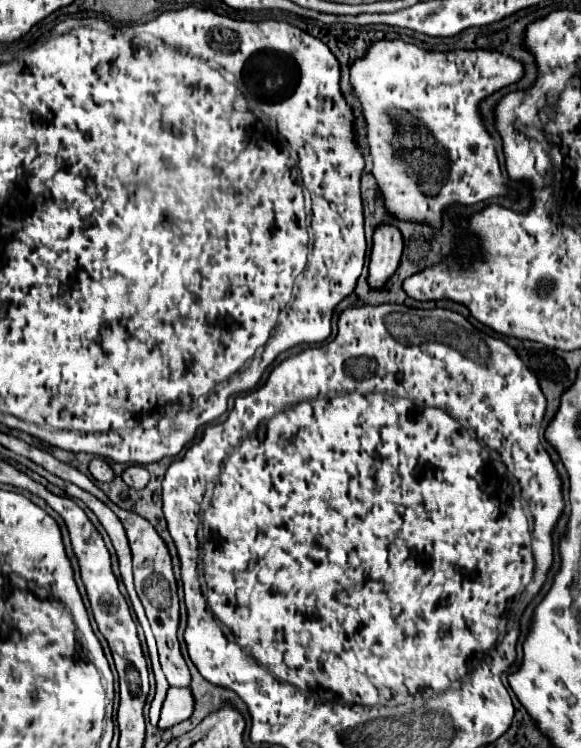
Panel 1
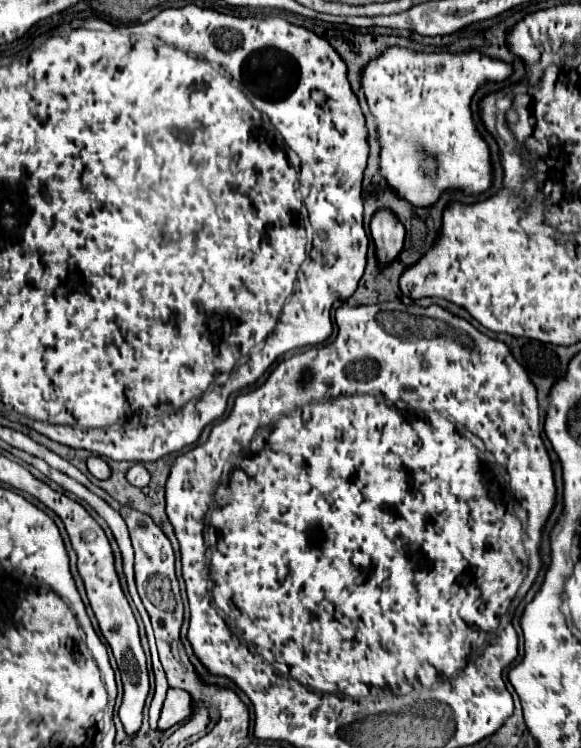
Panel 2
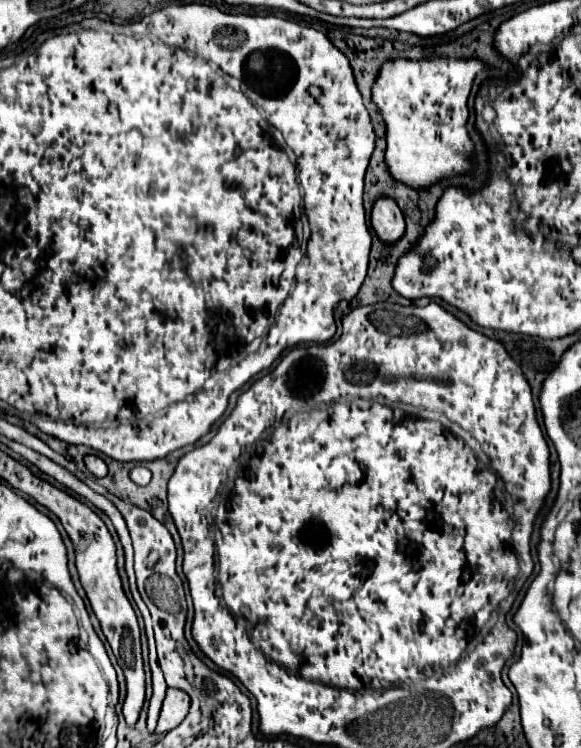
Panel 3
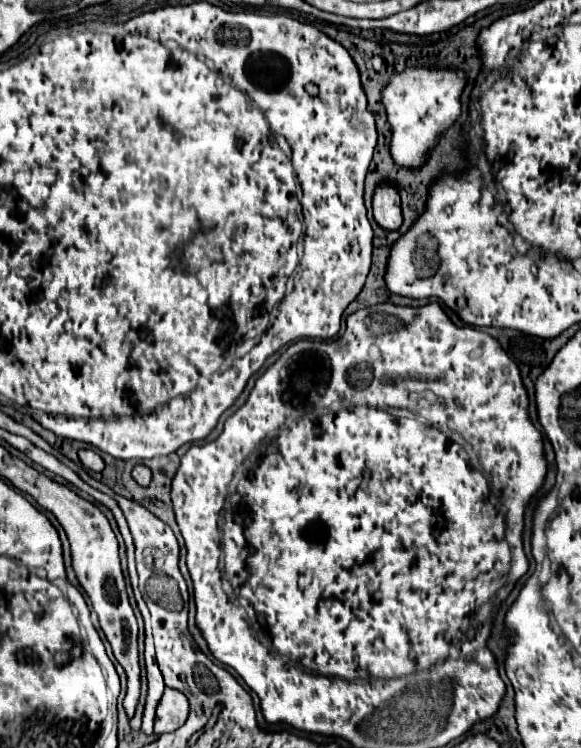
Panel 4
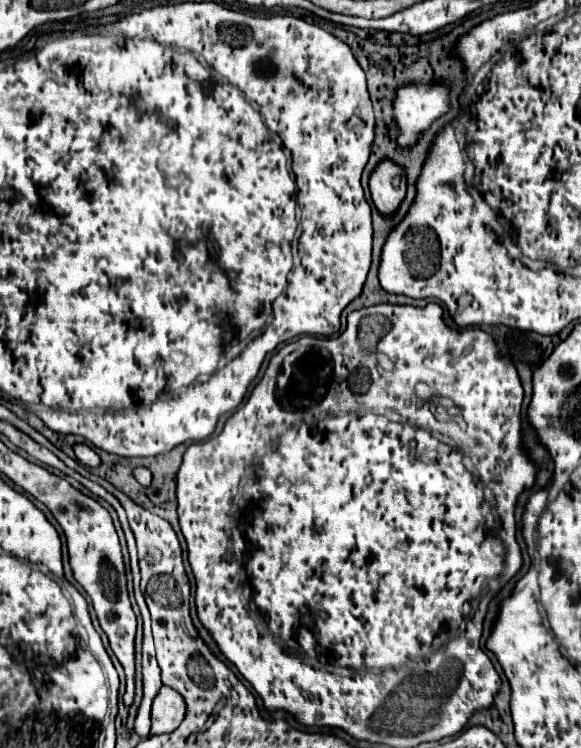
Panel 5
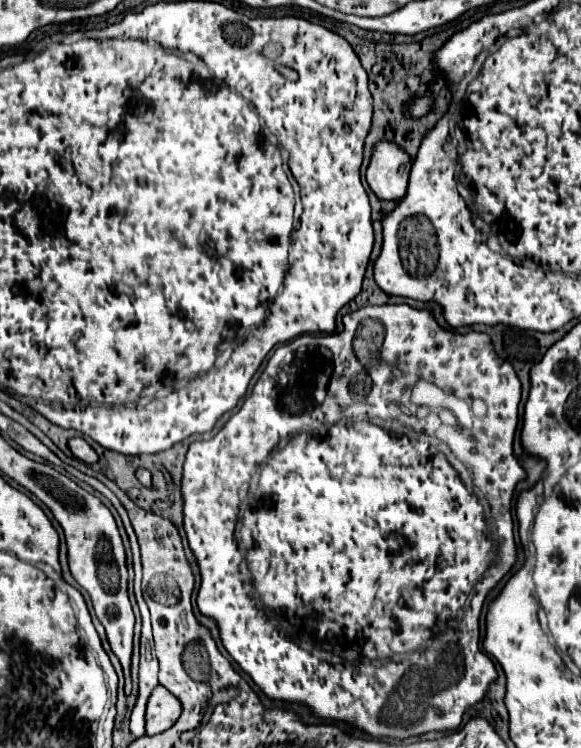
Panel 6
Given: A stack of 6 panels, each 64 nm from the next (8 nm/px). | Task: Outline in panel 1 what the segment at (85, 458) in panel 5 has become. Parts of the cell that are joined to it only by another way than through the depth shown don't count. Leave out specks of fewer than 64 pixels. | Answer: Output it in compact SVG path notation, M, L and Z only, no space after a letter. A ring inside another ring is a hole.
M94 458L94 460L90 460L88 468L90 468L90 474L92 474L98 482L112 482L112 480L114 480L114 472L112 472L110 464L108 464L104 458Z

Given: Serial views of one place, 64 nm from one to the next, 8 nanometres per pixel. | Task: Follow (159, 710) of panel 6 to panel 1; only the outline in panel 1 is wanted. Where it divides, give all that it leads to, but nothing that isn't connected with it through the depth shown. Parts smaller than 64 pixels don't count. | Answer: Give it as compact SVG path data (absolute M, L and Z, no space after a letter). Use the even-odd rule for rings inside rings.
M170 688L162 706L158 728L166 730L178 722L184 722L192 716L194 696L190 688Z

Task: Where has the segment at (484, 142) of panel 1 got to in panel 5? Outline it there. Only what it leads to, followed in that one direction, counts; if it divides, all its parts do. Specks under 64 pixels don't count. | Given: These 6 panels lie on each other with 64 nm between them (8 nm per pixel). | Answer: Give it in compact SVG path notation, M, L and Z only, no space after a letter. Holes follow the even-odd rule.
M406 84L398 88L398 98L394 100L394 120L400 126L400 146L410 146L418 140L420 132L426 130L434 118L440 118L448 110L448 88L442 84Z

